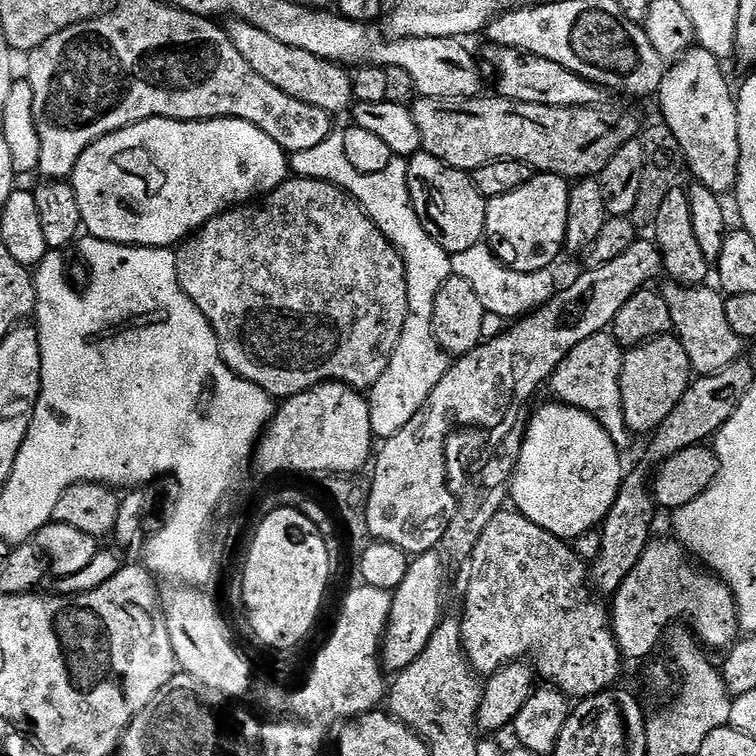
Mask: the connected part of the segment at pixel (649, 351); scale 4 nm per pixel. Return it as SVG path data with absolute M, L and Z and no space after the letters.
M675 335L659 336L656 340L640 345L623 353L624 365L621 368L620 390L625 422L632 434L655 432L662 422L678 406L678 398L686 394L694 373L690 358Z

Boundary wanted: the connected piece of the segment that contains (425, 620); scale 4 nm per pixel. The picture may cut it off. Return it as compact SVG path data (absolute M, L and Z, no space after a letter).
M439 551L419 553L409 563L402 586L398 586L392 593L388 628L384 632L384 642L380 650L383 667L389 673L392 671L392 674L399 674L406 666L410 666L410 662L414 662L414 658L418 658L418 654L426 650L426 642L430 642L434 630L440 624L442 619L440 599L444 596L444 567L446 564Z

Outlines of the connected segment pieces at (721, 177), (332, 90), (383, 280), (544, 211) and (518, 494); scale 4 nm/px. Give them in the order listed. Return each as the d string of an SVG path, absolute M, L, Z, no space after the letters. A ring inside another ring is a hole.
M694 46L687 52L682 59L675 61L665 71L662 78L662 86L658 93L658 101L660 100L660 112L662 115L662 122L670 130L670 134L674 134L674 138L678 138L678 146L682 146L682 154L684 155L684 162L689 173L693 172L696 175L695 179L702 186L706 186L712 192L717 194L731 193L736 186L736 179L738 178L738 166L740 165L740 147L738 146L738 110L736 109L737 97L734 95L734 88L728 85L728 80L724 77L724 68L720 65L721 57L703 46Z
M229 19L226 31L230 42L234 42L234 50L250 62L254 74L270 86L278 86L282 94L290 94L290 98L298 98L298 102L306 102L310 106L318 106L318 110L329 114L347 113L353 107L352 77L347 67L333 64L331 60L323 60L307 50L298 50L286 46L286 42L278 42L266 30L258 30L245 20Z
M289 178L263 197L261 204L264 205L257 212L252 206L229 208L220 216L215 216L209 224L189 236L175 249L180 289L192 299L194 306L198 306L198 310L202 310L202 314L210 322L216 340L220 343L220 357L237 376L249 380L251 384L257 384L273 398L279 397L278 395L280 398L287 398L329 382L349 384L357 390L371 389L372 384L382 378L398 346L398 338L402 338L402 326L408 313L406 270L400 251L384 237L382 230L378 230L376 223L364 213L363 206L353 196L330 182Z
M549 172L533 174L530 182L510 194L494 196L486 206L486 243L505 267L520 273L551 269L565 251L569 181Z
M559 402L544 404L532 416L524 428L524 445L518 458L516 473L510 485L510 504L534 526L542 526L559 540L575 542L579 536L599 529L608 517L610 506L620 493L620 483L626 475L626 468L620 465L621 449L616 447L610 434L594 416L582 409L572 408Z

